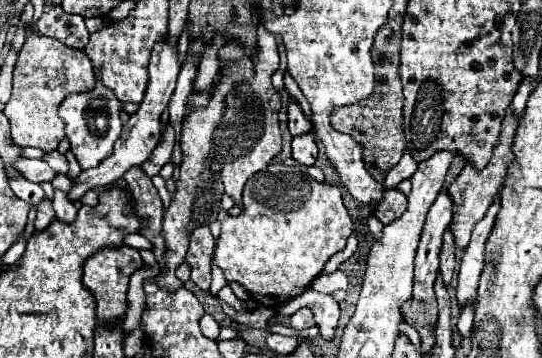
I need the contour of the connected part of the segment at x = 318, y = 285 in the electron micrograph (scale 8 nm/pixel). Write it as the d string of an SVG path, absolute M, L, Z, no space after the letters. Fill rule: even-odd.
M334 271L328 275L320 275L314 283L312 289L318 293L332 293L338 289L346 289L348 287L348 277L342 271Z

